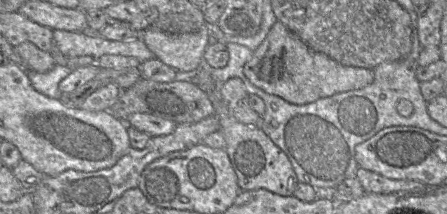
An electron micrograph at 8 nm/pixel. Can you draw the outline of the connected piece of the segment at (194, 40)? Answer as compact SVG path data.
M208 25L182 34L148 28L143 32L142 40L157 59L176 71L194 71L204 61L203 55L209 45Z

